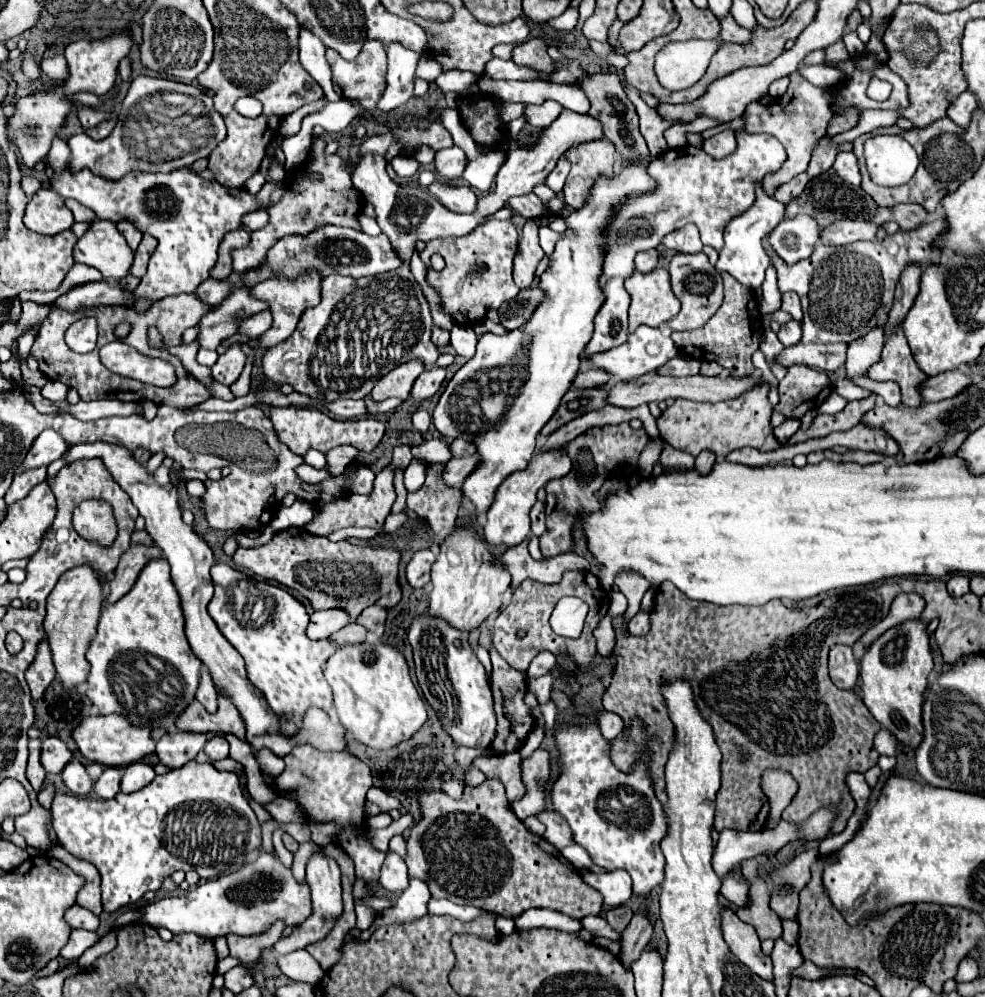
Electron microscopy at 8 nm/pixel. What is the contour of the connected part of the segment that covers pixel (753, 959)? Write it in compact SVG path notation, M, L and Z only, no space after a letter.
M723 908L721 912L721 930L727 946L731 952L757 976L763 980L773 980L773 966L771 958L763 956L761 952L761 940L757 938L757 932L751 924L745 924L737 918L737 914L731 908Z

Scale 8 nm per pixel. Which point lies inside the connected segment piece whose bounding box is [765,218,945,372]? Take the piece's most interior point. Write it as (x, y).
(846, 291)

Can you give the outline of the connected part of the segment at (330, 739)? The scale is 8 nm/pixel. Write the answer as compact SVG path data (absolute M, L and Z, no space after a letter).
M105 442L77 444L77 446L71 446L63 454L63 460L79 460L79 458L101 458L105 462L105 466L109 468L109 472L113 474L115 482L131 496L135 508L145 518L145 530L155 540L155 544L163 550L163 556L167 558L167 562L171 566L171 580L181 596L187 640L189 640L193 652L197 654L197 658L201 662L205 662L205 666L211 670L215 688L225 692L233 700L237 710L241 712L241 718L247 726L249 744L255 750L269 748L277 756L285 756L297 742L309 742L309 744L317 746L319 750L343 750L345 748L343 726L333 722L331 716L319 708L309 708L309 712L305 714L305 720L303 720L303 730L299 732L297 738L287 740L279 734L277 716L271 712L271 708L267 706L261 692L255 686L251 686L249 680L245 678L245 662L243 662L241 654L229 644L229 640L221 634L221 630L217 630L217 624L213 622L213 618L207 612L207 604L213 598L213 582L211 582L211 574L209 574L211 566L215 564L213 552L193 532L193 528L181 520L181 510L177 504L177 488L169 478L171 470L161 464L161 468L155 474L147 474L145 466L135 462L127 448L105 444Z

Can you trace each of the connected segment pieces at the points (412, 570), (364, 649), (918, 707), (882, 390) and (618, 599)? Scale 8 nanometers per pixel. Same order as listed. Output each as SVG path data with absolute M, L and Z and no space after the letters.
M431 550L415 552L411 562L407 564L407 582L409 582L409 586L423 588L429 582L433 562L435 562L435 554Z
M381 640L341 646L325 664L325 678L333 690L339 722L357 742L373 750L395 748L427 720L425 700L409 678L405 658Z
M911 620L887 630L873 642L871 648L865 650L861 662L861 688L865 706L873 718L901 742L901 746L911 750L917 750L923 740L923 694L927 688L927 676L933 670L929 636L925 628L927 624L921 620Z
M865 376L865 378L855 380L855 384L865 390L877 392L889 406L897 406L901 403L901 390L897 382L869 382L869 378Z
M611 590L611 592L609 592L609 602L611 602L611 606L609 606L609 616L611 616L611 618L621 616L621 614L627 610L627 598L625 598L625 594L619 592L619 590Z

